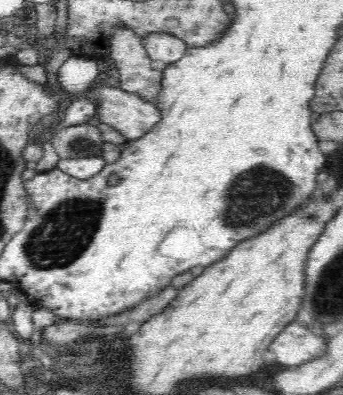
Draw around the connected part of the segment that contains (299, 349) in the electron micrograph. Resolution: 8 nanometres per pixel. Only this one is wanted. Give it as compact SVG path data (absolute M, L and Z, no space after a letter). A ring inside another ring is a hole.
M293 322L277 334L268 350L273 350L277 362L287 367L325 357L327 346L326 336L316 336L310 326L303 327Z

